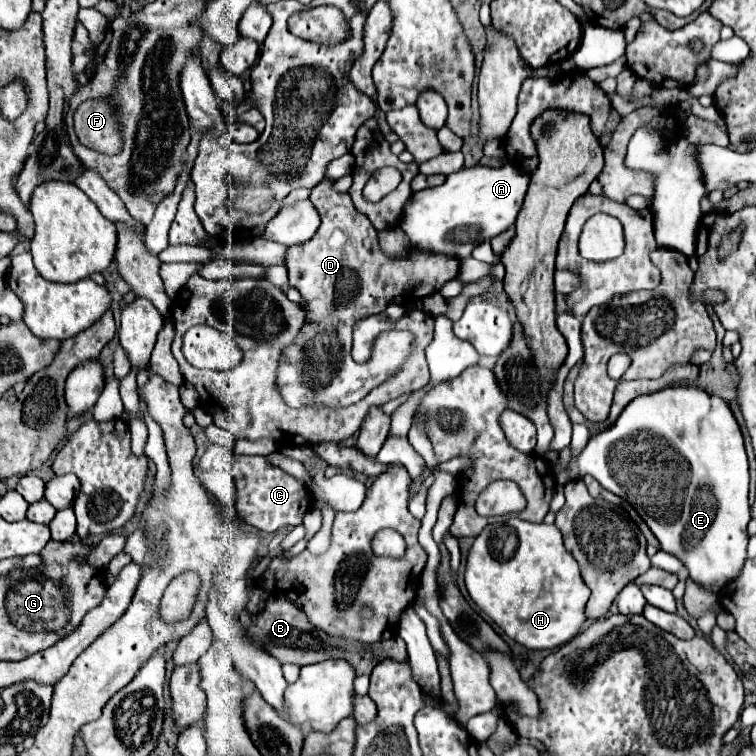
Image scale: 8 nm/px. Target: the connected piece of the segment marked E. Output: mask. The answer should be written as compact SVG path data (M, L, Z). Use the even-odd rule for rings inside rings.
M668 386L656 394L646 394L646 396L638 396L634 398L618 416L618 420L614 424L610 424L606 430L598 432L596 436L590 438L590 442L586 444L584 452L578 458L578 476L582 474L592 474L606 490L610 490L612 494L622 496L626 502L630 502L634 506L634 510L642 516L642 520L648 524L648 528L654 532L654 536L660 540L662 550L674 554L678 560L684 562L684 566L690 572L690 578L694 582L698 582L704 588L722 588L726 586L730 580L734 580L734 576L738 576L738 572L742 570L742 564L746 562L746 546L748 546L748 534L746 534L746 526L750 522L750 504L748 504L748 458L746 458L746 450L744 450L744 438L740 432L740 426L730 410L730 404L726 400L722 400L720 396L710 396L706 394L702 388L696 386Z

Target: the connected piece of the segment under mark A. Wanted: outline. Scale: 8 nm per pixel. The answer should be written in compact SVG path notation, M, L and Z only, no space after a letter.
M512 164L500 168L462 168L450 174L440 186L412 192L404 204L398 226L408 236L412 248L462 260L470 256L474 246L502 234L516 222L528 184L530 176Z

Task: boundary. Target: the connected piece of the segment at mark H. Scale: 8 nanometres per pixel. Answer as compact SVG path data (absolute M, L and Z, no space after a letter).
M508 518L504 522L488 524L476 536L474 544L468 550L464 580L474 604L484 614L488 614L512 640L530 650L554 650L566 644L580 632L580 626L586 620L584 606L590 590L580 578L576 560L570 556L570 552L566 552L560 530L552 524L532 524L520 518Z

